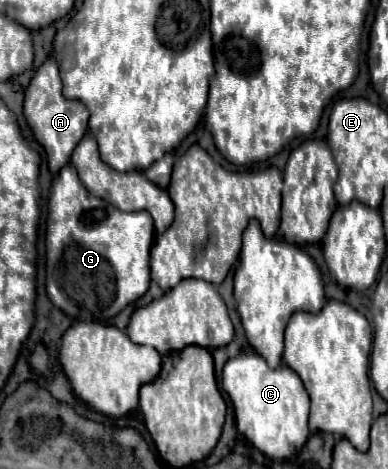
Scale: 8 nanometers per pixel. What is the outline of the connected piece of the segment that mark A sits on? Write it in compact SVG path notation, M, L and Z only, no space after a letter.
M49 56L37 74L31 78L31 84L25 92L25 104L23 104L23 114L27 118L27 124L31 126L37 142L45 148L47 152L47 162L49 170L53 176L59 174L59 170L71 160L71 154L79 140L87 132L87 122L89 122L89 110L85 108L83 102L79 100L67 100L61 94L61 78L59 78L59 68L53 56Z

